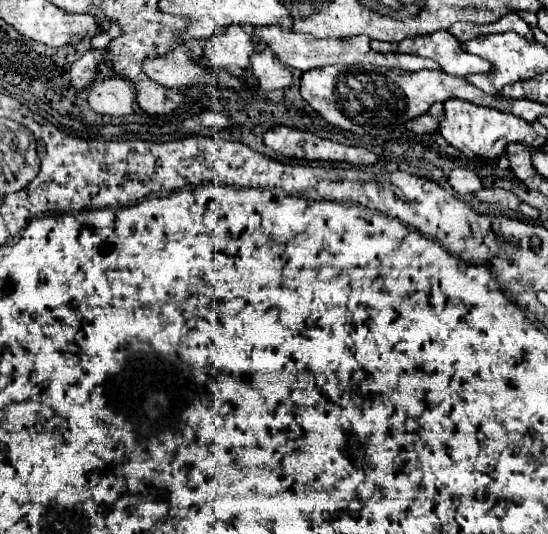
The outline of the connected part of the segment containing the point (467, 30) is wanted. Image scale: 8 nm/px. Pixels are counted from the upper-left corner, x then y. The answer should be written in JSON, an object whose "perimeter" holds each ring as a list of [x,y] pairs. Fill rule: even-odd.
{"perimeter":[[[454,24],[452,28],[448,28],[448,32],[452,32],[458,40],[472,40],[476,36],[486,36],[486,34],[492,34],[494,32],[494,24],[486,24],[486,26],[478,26],[478,24]]]}

